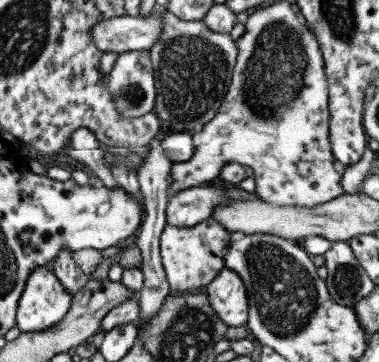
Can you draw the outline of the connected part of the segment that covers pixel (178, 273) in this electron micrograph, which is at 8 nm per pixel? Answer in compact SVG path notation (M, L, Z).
M211 217L193 226L166 225L159 239L159 250L172 294L207 286L224 268L224 254L236 236Z

